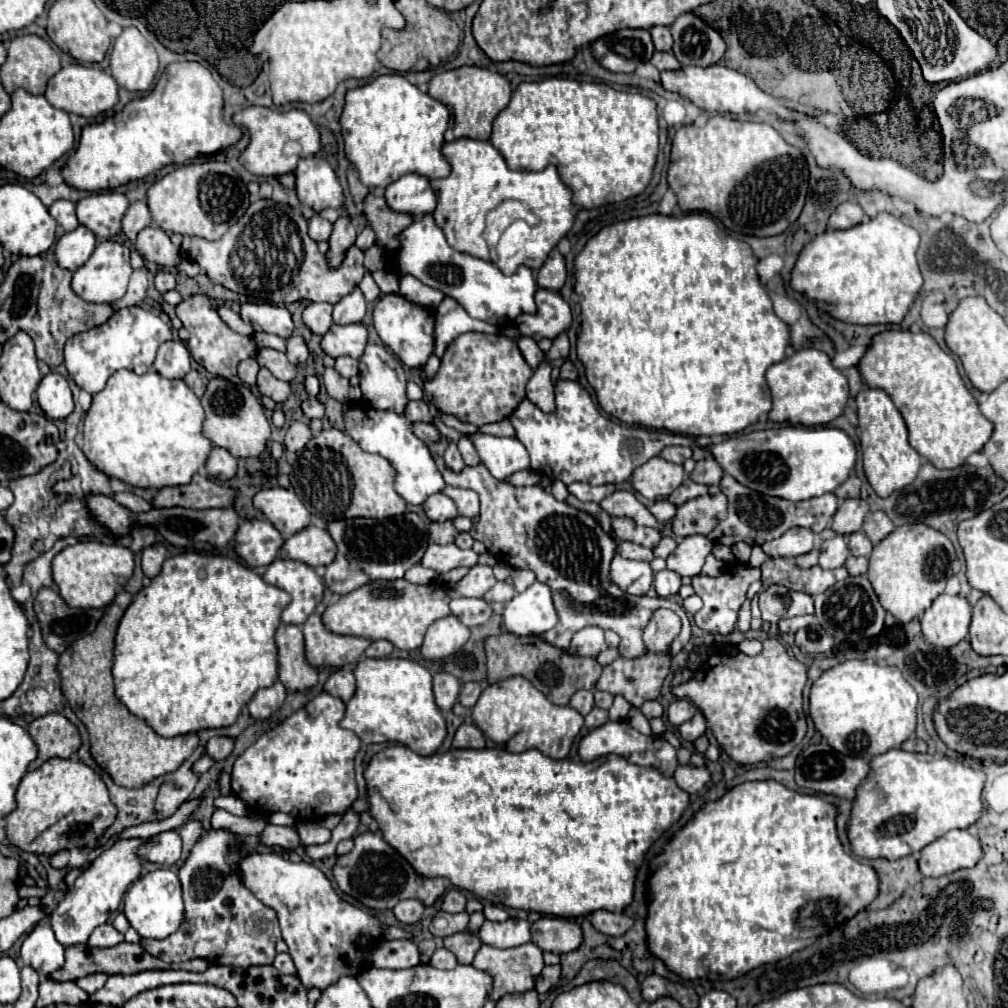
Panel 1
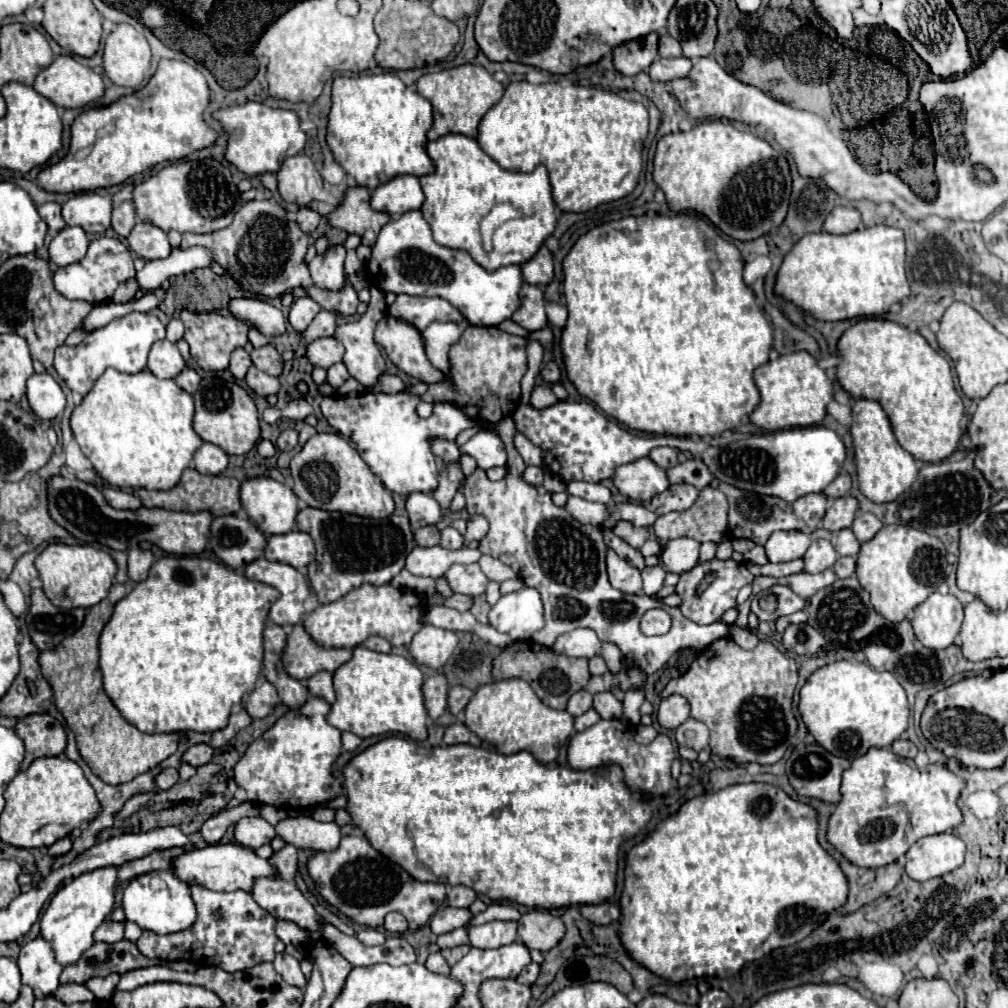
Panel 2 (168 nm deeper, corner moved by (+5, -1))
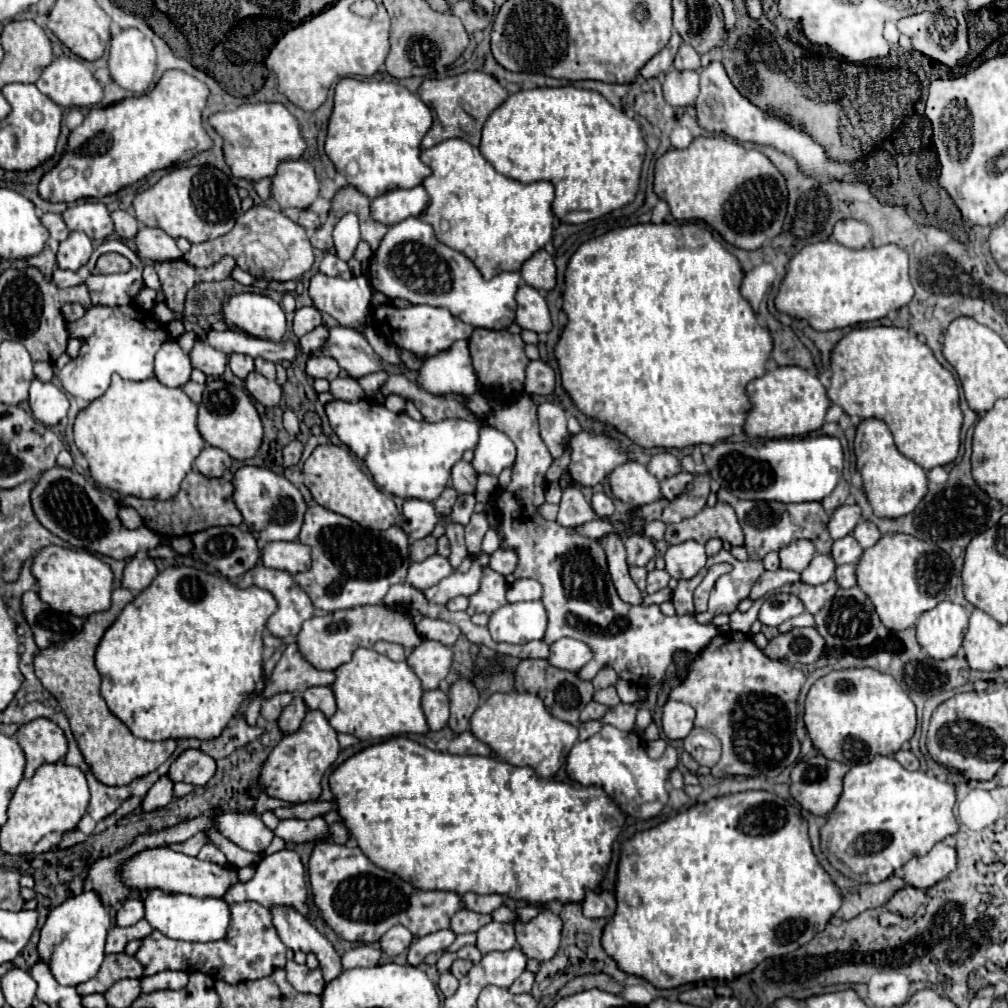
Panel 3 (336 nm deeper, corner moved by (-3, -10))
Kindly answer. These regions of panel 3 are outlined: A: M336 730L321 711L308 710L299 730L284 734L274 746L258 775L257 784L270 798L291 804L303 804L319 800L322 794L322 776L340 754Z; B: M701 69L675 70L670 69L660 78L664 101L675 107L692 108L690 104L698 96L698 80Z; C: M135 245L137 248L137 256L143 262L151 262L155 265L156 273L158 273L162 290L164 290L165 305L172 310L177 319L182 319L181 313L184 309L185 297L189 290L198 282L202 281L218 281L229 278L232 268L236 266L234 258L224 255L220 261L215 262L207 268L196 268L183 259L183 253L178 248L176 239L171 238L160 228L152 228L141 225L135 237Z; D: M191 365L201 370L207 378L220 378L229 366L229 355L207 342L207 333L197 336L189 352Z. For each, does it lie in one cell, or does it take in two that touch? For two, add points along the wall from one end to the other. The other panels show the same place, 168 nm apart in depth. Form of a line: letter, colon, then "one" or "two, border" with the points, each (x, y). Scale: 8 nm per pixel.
A: one
B: one
C: two, border (182, 259), (160, 261), (154, 264)
D: one

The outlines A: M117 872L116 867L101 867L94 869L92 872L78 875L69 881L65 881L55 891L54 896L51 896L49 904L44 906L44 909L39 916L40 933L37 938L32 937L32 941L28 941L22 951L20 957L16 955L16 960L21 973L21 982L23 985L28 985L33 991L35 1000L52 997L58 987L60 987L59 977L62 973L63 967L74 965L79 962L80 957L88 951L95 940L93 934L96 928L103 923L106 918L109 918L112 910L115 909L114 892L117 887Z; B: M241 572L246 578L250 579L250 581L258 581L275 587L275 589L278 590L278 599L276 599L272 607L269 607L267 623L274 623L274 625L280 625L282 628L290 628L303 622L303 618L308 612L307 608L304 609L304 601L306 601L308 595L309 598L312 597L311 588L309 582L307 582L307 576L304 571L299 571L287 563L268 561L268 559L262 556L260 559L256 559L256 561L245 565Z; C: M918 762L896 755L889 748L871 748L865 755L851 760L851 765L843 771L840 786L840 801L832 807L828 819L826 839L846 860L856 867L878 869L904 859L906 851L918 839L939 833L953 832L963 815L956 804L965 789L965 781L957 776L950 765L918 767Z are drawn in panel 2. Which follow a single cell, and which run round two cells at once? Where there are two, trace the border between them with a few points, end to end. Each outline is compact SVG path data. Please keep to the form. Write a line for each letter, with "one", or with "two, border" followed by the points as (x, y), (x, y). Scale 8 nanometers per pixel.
A: two, border (38, 936), (48, 943), (55, 960), (62, 967)
B: one
C: one

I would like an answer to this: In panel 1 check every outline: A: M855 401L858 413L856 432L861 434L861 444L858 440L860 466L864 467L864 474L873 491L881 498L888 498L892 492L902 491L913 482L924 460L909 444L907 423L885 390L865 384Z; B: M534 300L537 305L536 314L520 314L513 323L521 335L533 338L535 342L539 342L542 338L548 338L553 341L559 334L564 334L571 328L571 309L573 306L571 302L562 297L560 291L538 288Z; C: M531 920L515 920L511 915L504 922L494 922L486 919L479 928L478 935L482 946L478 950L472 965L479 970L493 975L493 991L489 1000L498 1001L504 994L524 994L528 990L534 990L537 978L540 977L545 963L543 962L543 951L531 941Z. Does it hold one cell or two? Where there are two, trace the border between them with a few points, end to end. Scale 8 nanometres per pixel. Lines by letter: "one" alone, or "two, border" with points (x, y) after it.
A: one
B: one
C: two, border (530, 941), (508, 948), (496, 947), (488, 943), (482, 944)

